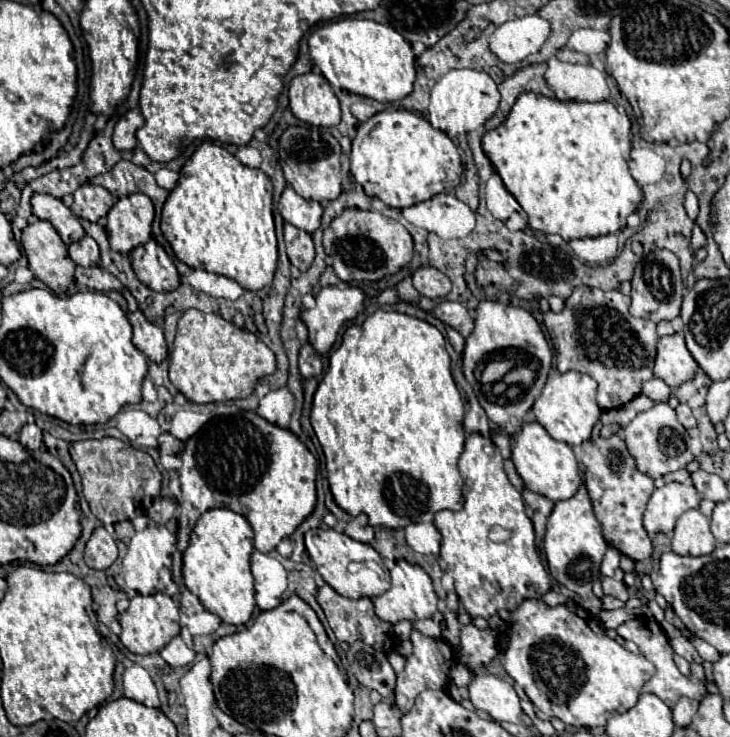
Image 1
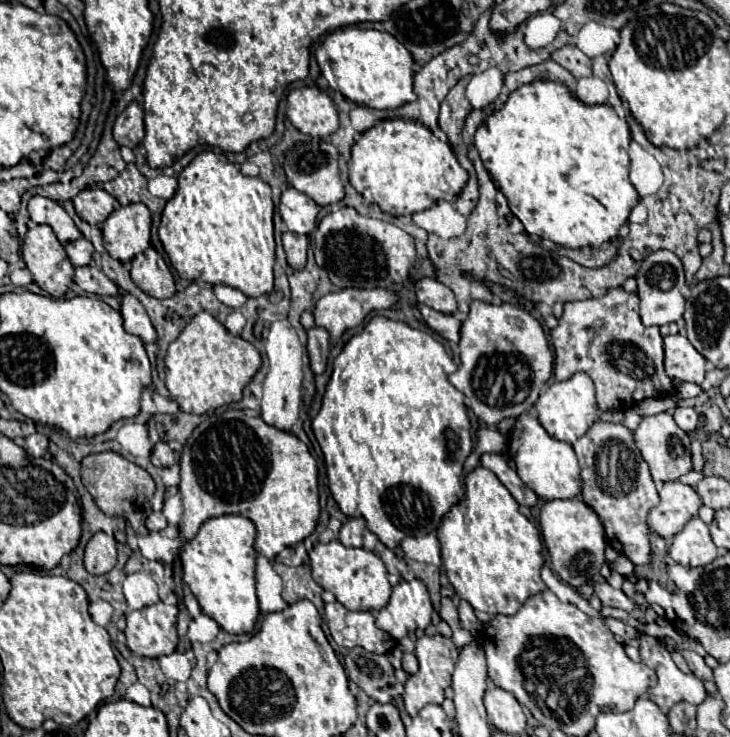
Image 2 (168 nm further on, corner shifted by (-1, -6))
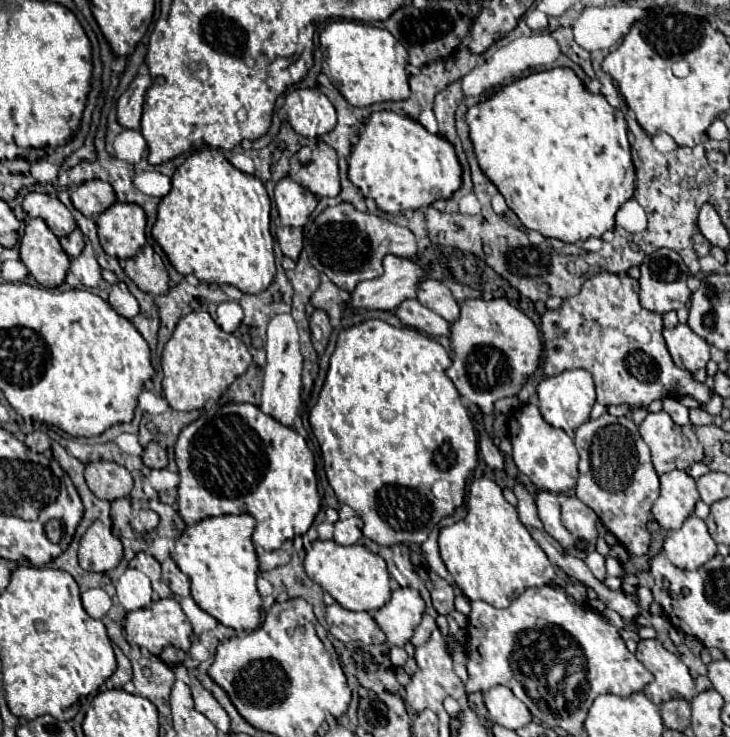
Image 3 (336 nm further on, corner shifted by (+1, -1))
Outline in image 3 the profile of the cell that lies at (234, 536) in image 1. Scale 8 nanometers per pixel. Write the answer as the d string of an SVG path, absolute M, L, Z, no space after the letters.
M249 513L207 517L185 527L171 551L177 567L189 577L191 597L225 627L235 631L251 631L261 623L261 597L257 593L257 555L251 541L255 519Z

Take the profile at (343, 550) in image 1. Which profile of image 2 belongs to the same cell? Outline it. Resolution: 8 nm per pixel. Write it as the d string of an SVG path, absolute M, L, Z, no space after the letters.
M331 540L327 544L323 542L317 542L309 554L311 558L311 570L313 570L313 578L315 582L329 590L347 610L379 610L383 608L387 602L389 602L389 596L391 596L391 584L388 580L388 572L386 570L383 560L375 554L375 552L369 552L369 550L363 550L363 548L347 548L343 546L339 540Z

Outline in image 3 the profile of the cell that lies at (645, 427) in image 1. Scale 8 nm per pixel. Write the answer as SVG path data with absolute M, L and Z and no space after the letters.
M649 413L639 425L643 441L651 449L655 471L667 473L671 469L687 469L703 459L703 445L697 441L691 427L681 427L665 413Z

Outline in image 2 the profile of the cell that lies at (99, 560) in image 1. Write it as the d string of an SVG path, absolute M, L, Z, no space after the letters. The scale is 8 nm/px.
M97 532L85 546L85 568L89 574L107 574L117 562L117 542L105 532Z

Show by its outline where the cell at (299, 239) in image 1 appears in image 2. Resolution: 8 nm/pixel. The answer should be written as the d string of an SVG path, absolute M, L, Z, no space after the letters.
M285 232L283 234L283 248L285 248L285 254L287 254L289 266L295 268L295 270L303 270L305 262L307 262L307 248L309 248L307 236Z

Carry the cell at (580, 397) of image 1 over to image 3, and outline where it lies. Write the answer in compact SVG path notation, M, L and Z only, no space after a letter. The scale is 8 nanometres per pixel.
M569 369L569 371L563 371L561 375L543 379L537 387L537 395L539 395L539 409L541 409L541 415L545 417L545 421L553 427L563 429L571 437L573 437L575 429L589 419L591 407L595 405L593 377L585 369Z

